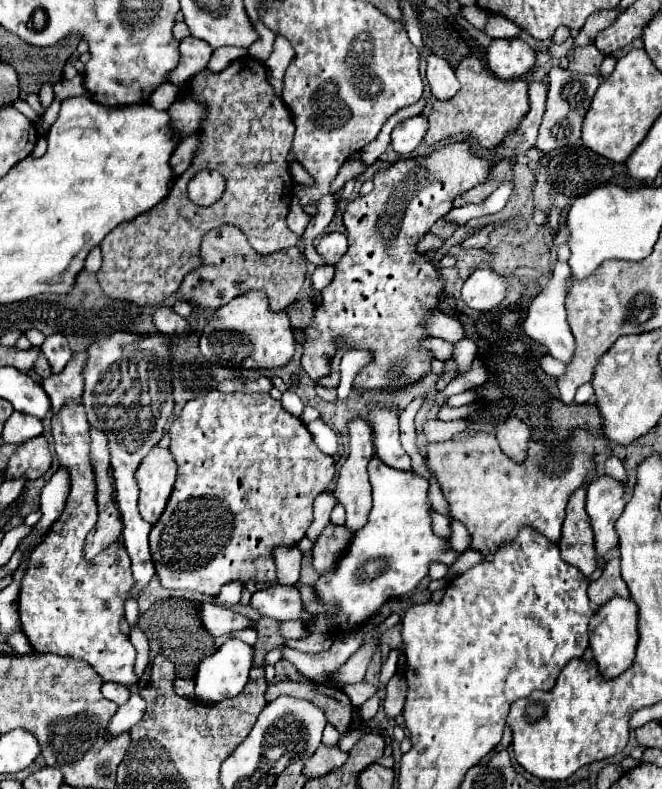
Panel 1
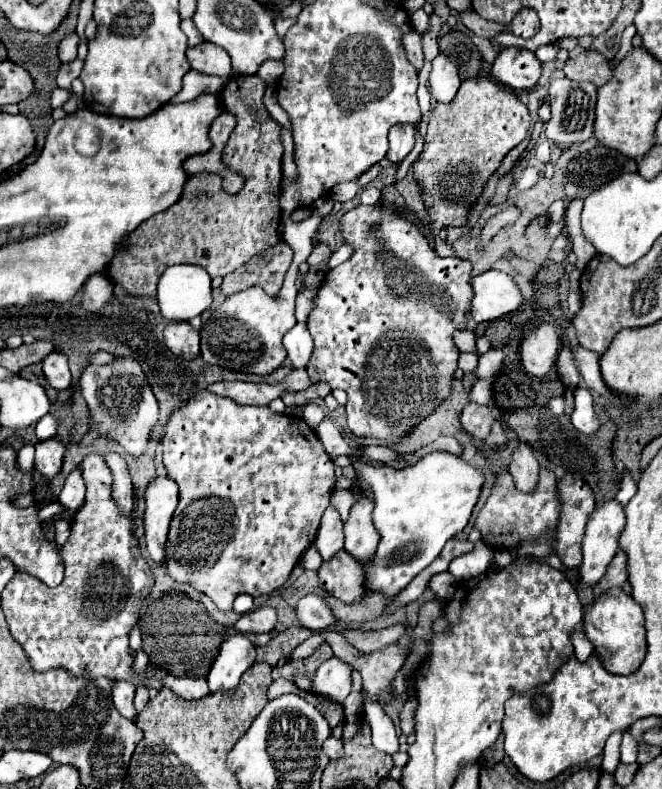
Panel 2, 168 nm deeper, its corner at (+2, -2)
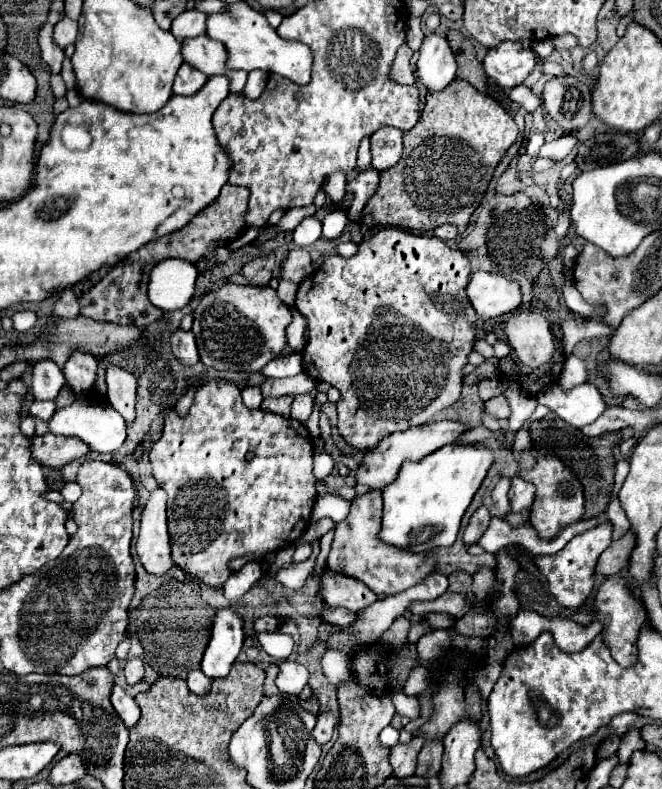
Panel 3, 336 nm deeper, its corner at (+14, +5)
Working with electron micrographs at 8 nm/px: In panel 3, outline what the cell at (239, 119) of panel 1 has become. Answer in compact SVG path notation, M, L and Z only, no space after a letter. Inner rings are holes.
M225 184L221 188L219 198L201 214L197 214L185 228L181 228L179 232L161 236L155 242L149 242L145 246L141 246L137 252L133 252L127 260L131 262L161 262L167 258L181 258L181 260L189 260L189 262L197 262L199 258L203 258L207 246L211 242L219 242L221 246L227 246L229 242L233 242L235 238L239 238L245 230L245 212L247 212L247 202L249 202L249 190L243 186L231 186Z

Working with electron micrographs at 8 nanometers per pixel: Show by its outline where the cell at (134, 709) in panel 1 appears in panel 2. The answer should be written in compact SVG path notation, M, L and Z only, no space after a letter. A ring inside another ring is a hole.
M137 687L135 699L133 699L133 705L135 705L137 715L147 707L147 701L149 701L149 689L147 687Z

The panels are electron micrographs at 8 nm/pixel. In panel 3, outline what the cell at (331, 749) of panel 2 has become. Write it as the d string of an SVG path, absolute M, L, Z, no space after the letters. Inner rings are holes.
M321 712L321 714L317 714L317 724L315 724L315 728L313 728L313 732L311 732L311 736L315 738L315 742L317 744L325 744L325 742L329 742L331 740L331 736L333 736L333 730L335 730L335 724L337 724L337 718L335 718L335 714L333 712Z

